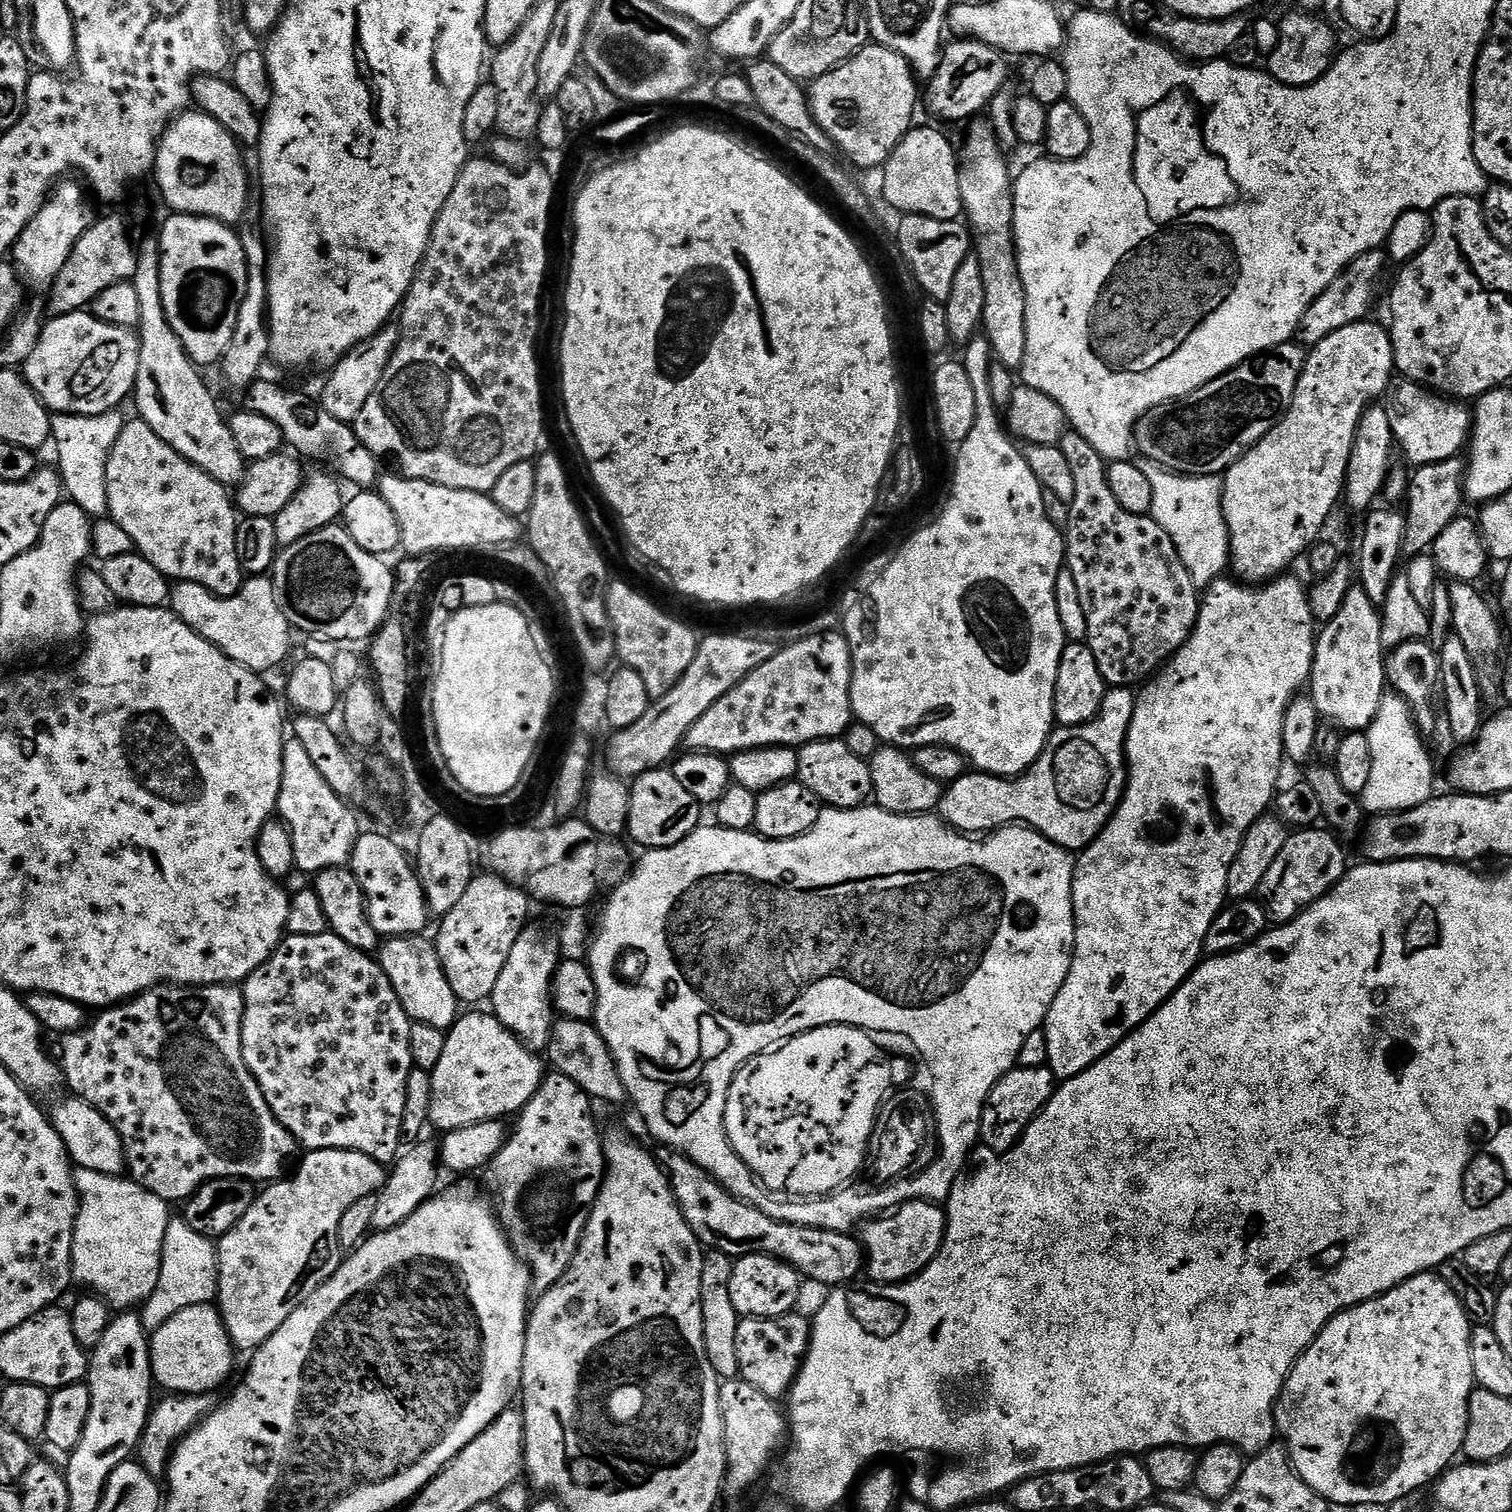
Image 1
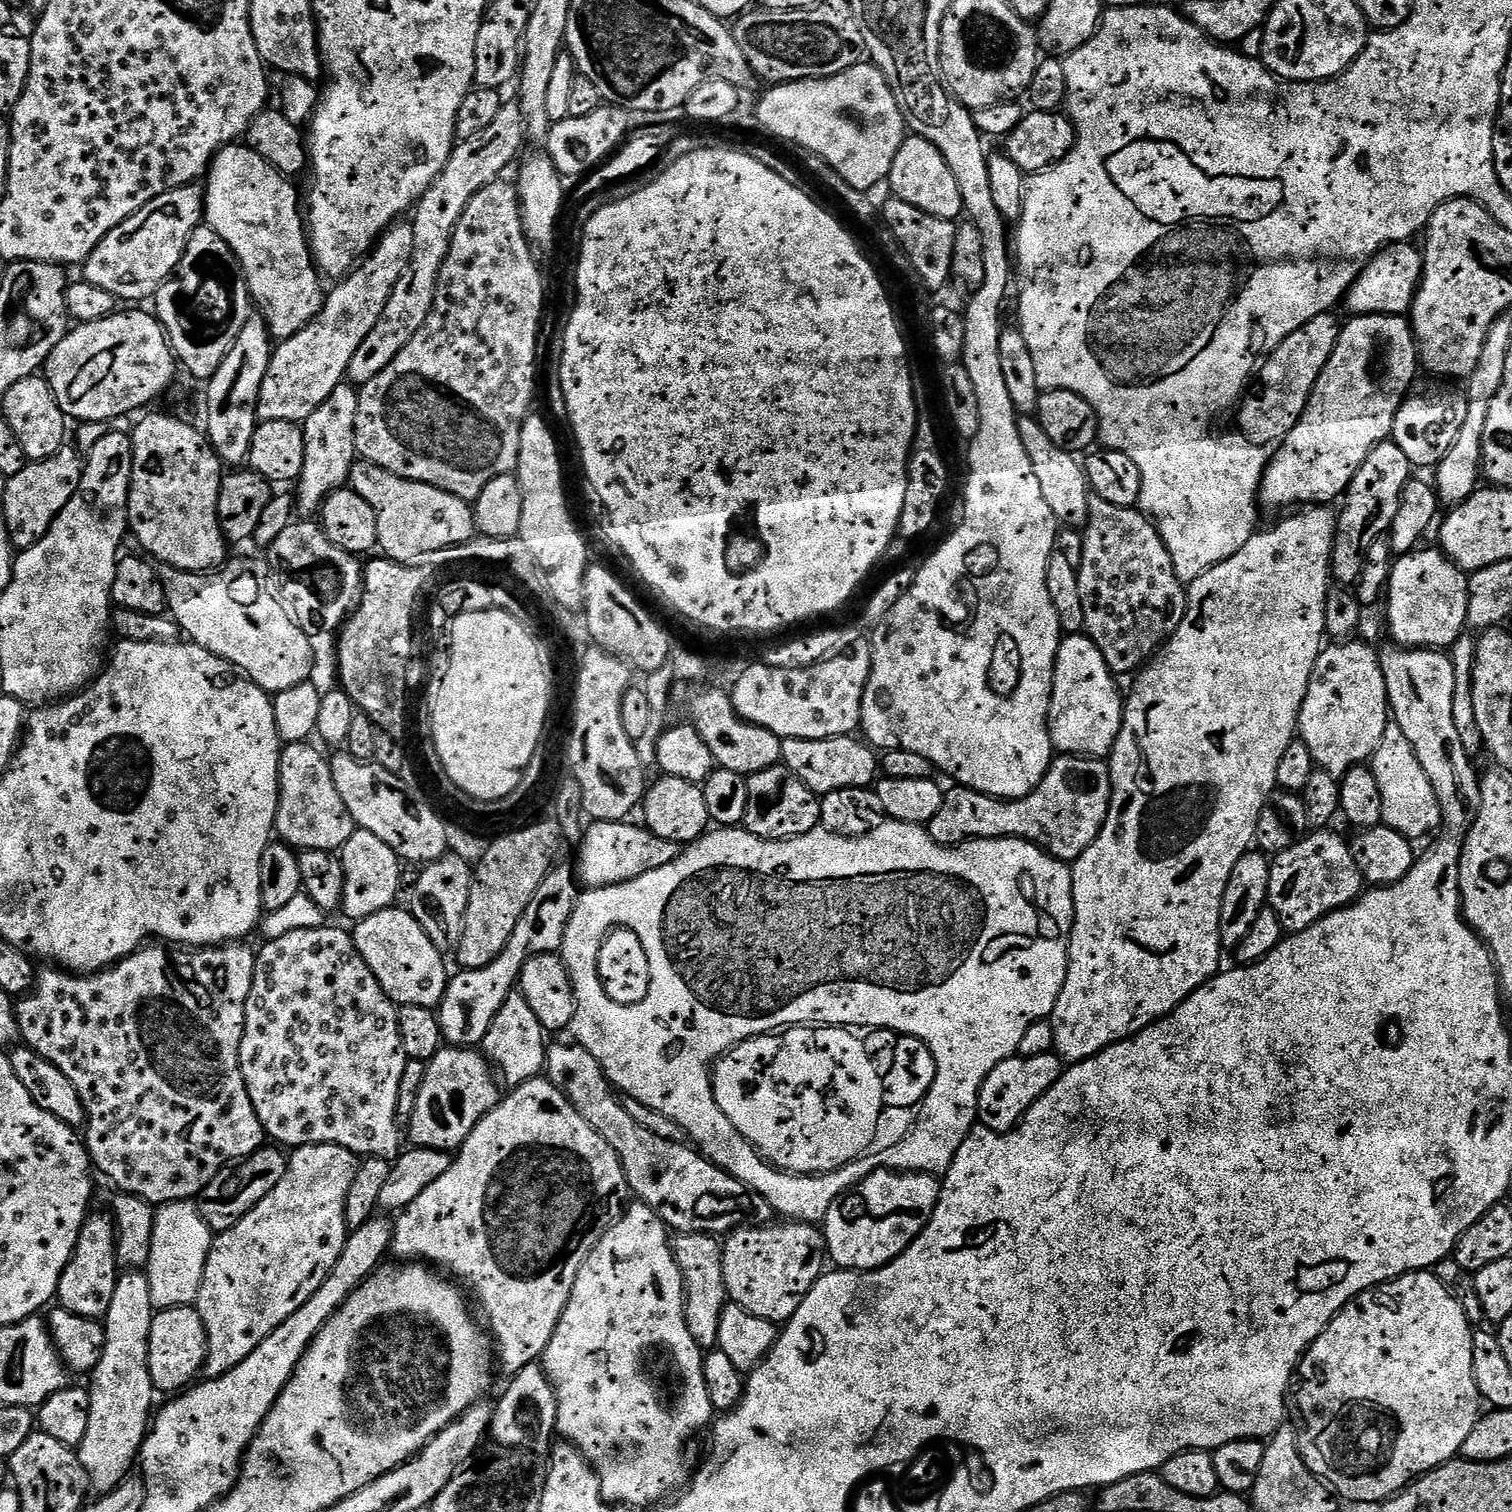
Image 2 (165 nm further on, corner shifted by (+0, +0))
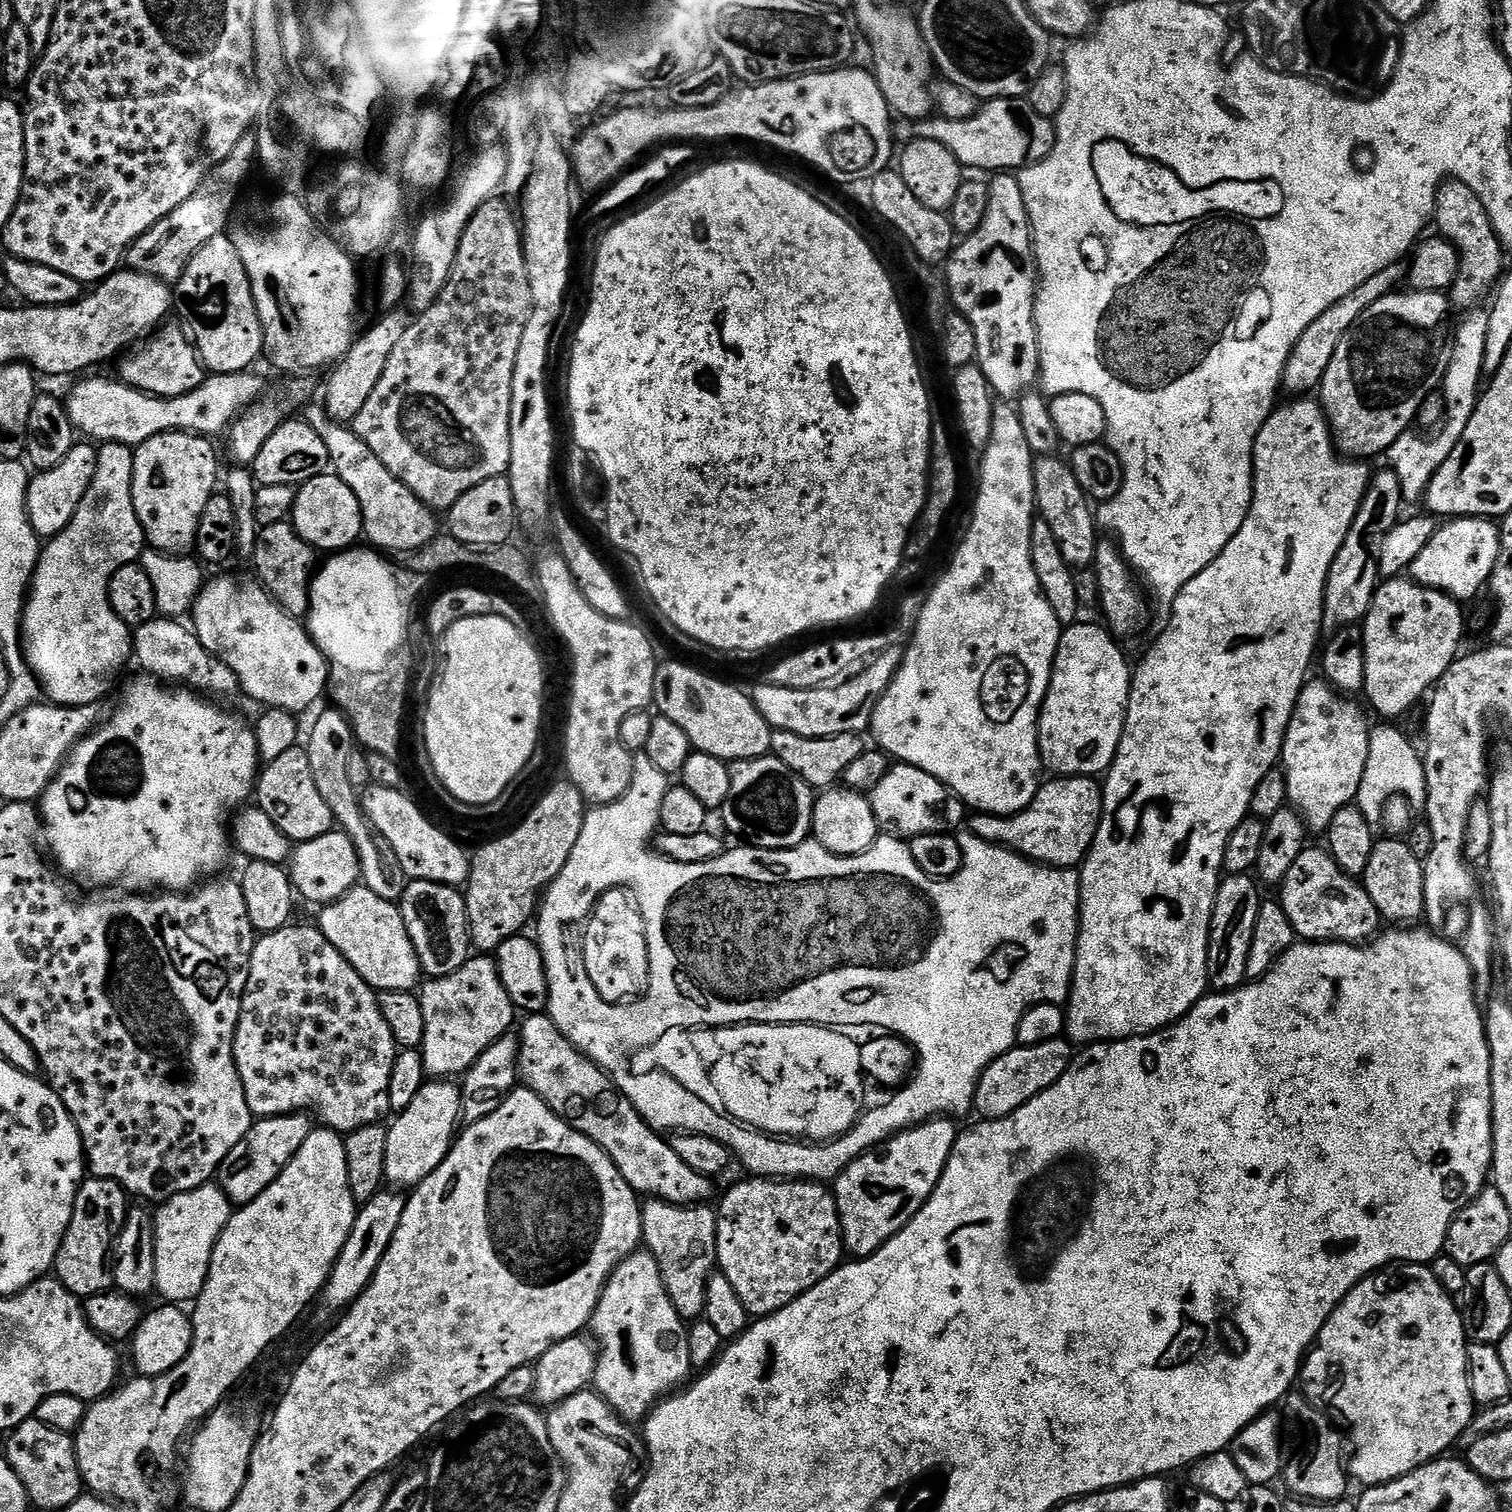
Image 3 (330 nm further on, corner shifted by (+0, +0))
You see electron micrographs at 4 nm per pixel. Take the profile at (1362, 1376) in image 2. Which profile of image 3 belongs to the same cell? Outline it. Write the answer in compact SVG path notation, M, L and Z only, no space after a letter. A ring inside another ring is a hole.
M1423 1264L1389 1266L1372 1273L1349 1290L1344 1301L1333 1310L1322 1330L1316 1335L1316 1343L1308 1349L1302 1361L1298 1380L1301 1385L1304 1383L1304 1396L1313 1404L1309 1405L1323 1413L1329 1421L1337 1420L1332 1422L1348 1431L1348 1436L1352 1439L1353 1452L1352 1457L1347 1457L1346 1468L1355 1483L1357 1480L1360 1486L1371 1486L1394 1482L1432 1460L1441 1459L1447 1453L1444 1451L1459 1441L1460 1435L1464 1433L1466 1426L1470 1426L1474 1415L1474 1401L1468 1381L1469 1343L1468 1337L1464 1334L1464 1318L1457 1301L1448 1295L1448 1291L1441 1286L1438 1278L1434 1278L1431 1267Z

